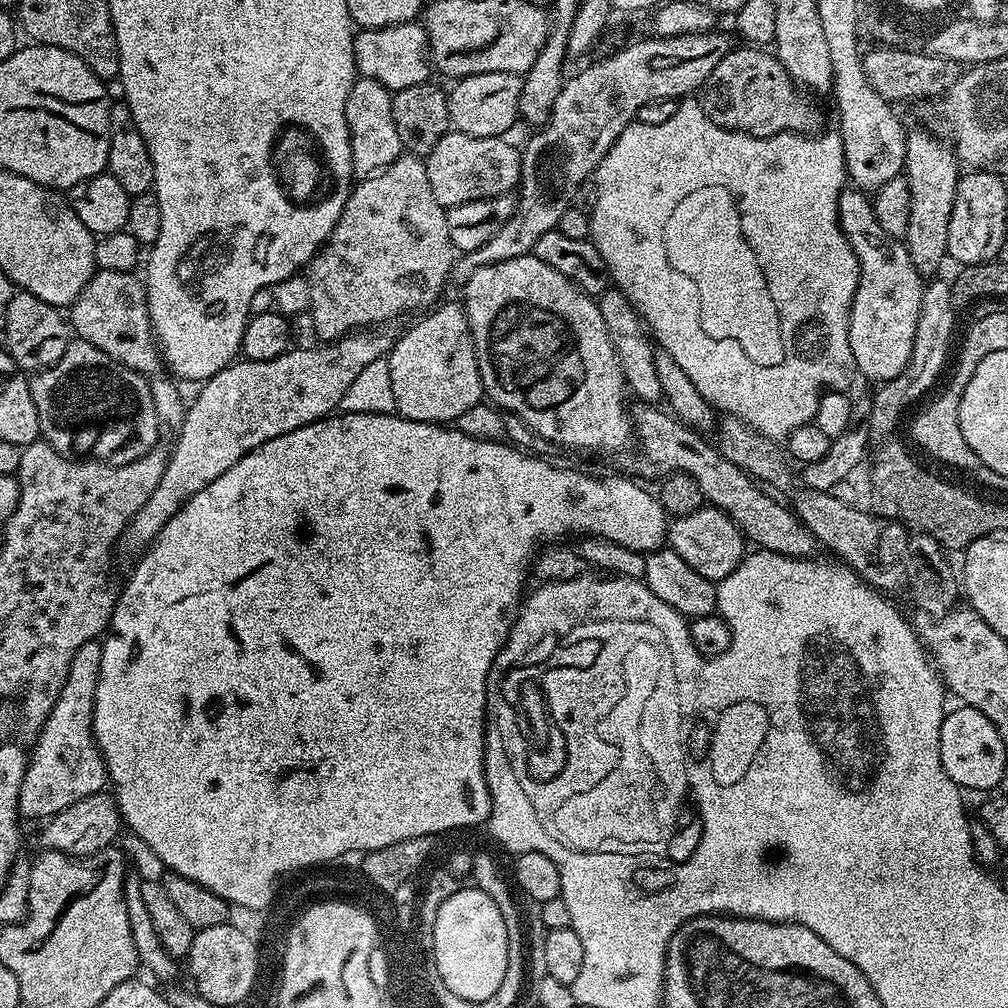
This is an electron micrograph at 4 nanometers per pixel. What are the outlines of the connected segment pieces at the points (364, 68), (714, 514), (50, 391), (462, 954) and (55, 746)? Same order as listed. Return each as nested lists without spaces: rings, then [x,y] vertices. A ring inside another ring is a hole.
[[[409,22],[385,28],[365,28],[354,36],[356,71],[360,76],[374,82],[382,82],[389,92],[395,94],[410,86],[429,83],[434,69],[428,54],[428,35],[423,23]]]
[[[711,506],[694,510],[694,514],[675,517],[668,525],[666,544],[676,551],[691,569],[713,582],[726,579],[746,555],[744,533],[726,513]]]
[[[79,338],[73,339],[66,346],[66,354],[62,354],[54,366],[44,368],[31,377],[28,389],[38,414],[40,436],[63,456],[91,458],[102,464],[134,462],[157,447],[159,440],[156,439],[162,432],[148,383],[141,373],[114,362],[110,354],[102,354],[98,346]]]
[[[464,886],[457,887],[456,892],[450,894],[450,898],[446,898],[446,902],[442,902],[442,906],[438,906],[438,914],[430,925],[430,947],[433,957],[437,962],[438,974],[446,982],[447,989],[454,994],[458,994],[458,998],[469,1000],[470,1002],[486,1002],[486,998],[493,996],[498,990],[498,986],[502,986],[502,977],[506,975],[506,962],[508,961],[506,922],[502,922],[502,910],[498,910],[494,898],[490,898],[490,894],[486,894],[482,889],[475,886],[469,886],[469,888],[464,888]]]
[[[99,639],[86,642],[86,646],[78,646],[78,654],[74,654],[74,662],[70,662],[66,682],[46,722],[35,733],[36,745],[30,748],[28,769],[20,791],[20,815],[25,821],[43,822],[66,810],[66,806],[82,802],[82,798],[105,791],[109,783],[108,767],[104,765],[104,755],[96,744],[92,729],[103,649]]]

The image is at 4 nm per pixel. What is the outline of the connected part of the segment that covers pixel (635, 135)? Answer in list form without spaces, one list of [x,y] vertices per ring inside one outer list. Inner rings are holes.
[[[684,98],[676,106],[672,116],[666,117],[661,124],[628,124],[602,158],[594,173],[596,201],[590,207],[590,239],[606,262],[611,283],[622,294],[626,294],[659,351],[670,354],[670,358],[678,362],[690,382],[698,386],[698,394],[702,394],[702,398],[706,398],[713,409],[720,411],[721,408],[721,413],[737,416],[763,436],[780,442],[798,426],[815,421],[818,402],[825,392],[851,389],[852,379],[858,376],[854,354],[850,350],[848,319],[852,313],[852,299],[860,267],[838,218],[838,198],[846,187],[842,138],[836,130],[825,131],[819,138],[798,132],[779,132],[777,136],[747,136],[744,132],[731,132],[710,122],[699,99]]]

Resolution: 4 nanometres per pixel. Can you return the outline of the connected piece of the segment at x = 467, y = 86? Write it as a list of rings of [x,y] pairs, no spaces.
[[[517,73],[474,74],[464,76],[451,86],[453,88],[449,87],[446,92],[448,123],[455,131],[470,134],[474,138],[507,137],[516,120],[521,119],[522,79]]]

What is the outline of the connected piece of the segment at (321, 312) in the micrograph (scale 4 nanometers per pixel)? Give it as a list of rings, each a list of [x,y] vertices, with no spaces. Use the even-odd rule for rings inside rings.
[[[401,154],[381,172],[363,177],[349,192],[346,206],[324,247],[306,268],[312,324],[321,336],[319,339],[339,340],[361,328],[396,322],[407,312],[431,309],[441,299],[440,291],[452,275],[454,249],[446,226],[447,217],[446,209],[434,198],[434,190],[430,190],[430,178],[426,178],[426,166],[421,157]]]

